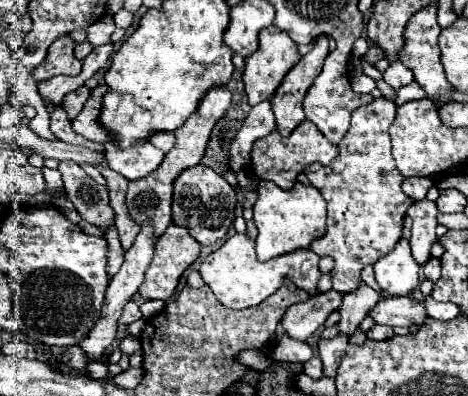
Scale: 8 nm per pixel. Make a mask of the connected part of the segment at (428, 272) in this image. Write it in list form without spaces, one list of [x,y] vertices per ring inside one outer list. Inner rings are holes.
[[[431,257],[425,265],[423,265],[423,275],[429,279],[429,281],[437,281],[439,279],[439,275],[441,275],[441,263],[439,263],[439,259],[435,259],[435,257]]]

